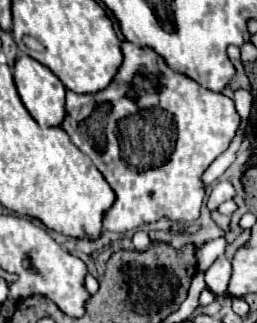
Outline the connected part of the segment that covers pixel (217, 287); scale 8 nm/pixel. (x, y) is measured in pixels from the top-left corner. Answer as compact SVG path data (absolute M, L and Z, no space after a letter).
M219 257L207 271L205 271L205 283L215 295L225 295L227 285L231 279L231 263L227 257Z

